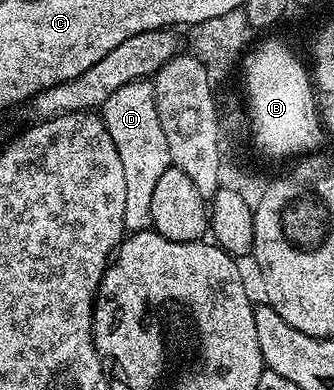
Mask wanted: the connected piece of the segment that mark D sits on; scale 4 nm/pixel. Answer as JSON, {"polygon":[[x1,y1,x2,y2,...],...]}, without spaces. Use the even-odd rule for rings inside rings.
{"polygon":[[139,79,120,86,102,105,100,115,108,134,112,134,112,142,116,142,120,163,124,165,126,232,149,232,154,226,152,194,156,194,156,181,164,170,172,167,168,138,164,138,164,126,160,126,160,118,156,114,153,83]]}

